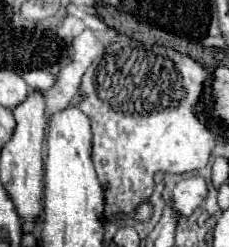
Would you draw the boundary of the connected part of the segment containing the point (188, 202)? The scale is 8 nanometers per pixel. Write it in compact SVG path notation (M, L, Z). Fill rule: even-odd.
M201 177L181 179L173 189L173 197L171 197L173 211L177 213L177 217L189 217L205 197L207 197L205 179Z

